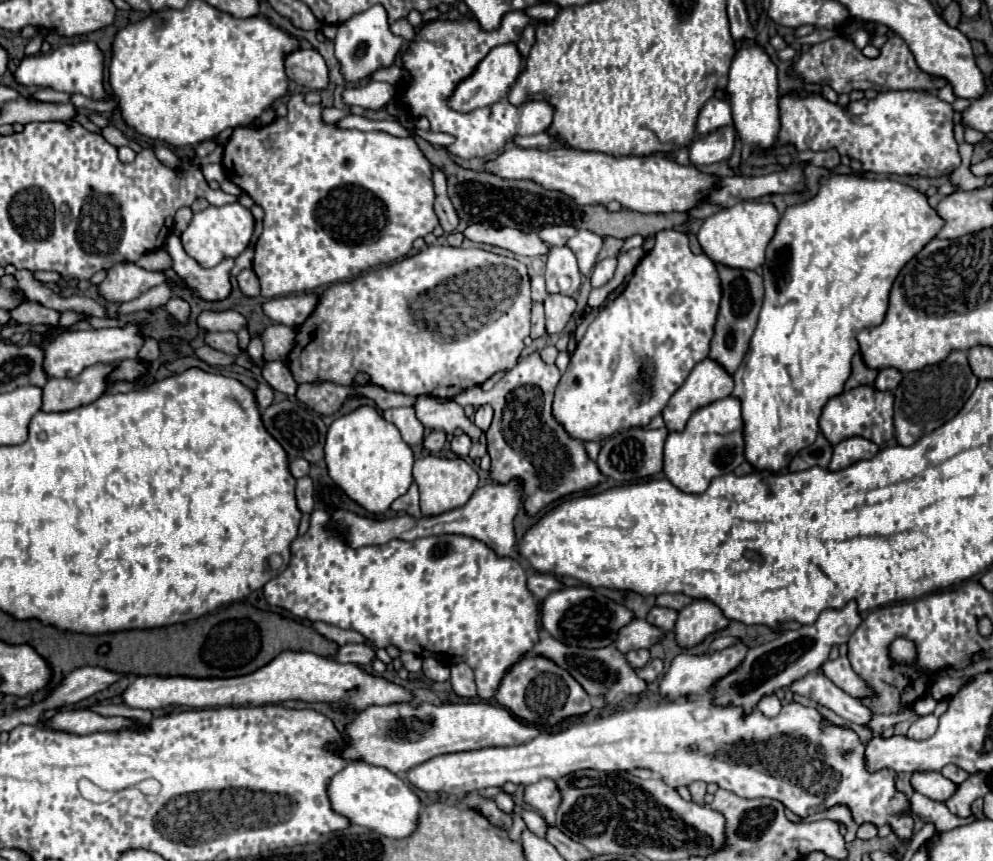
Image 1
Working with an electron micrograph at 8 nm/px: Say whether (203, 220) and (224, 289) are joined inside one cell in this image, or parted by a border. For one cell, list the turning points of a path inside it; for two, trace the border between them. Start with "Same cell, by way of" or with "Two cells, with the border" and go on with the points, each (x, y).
Two cells, with the border (181, 236), (184, 251), (202, 267), (215, 267), (224, 259), (232, 258), (235, 260)

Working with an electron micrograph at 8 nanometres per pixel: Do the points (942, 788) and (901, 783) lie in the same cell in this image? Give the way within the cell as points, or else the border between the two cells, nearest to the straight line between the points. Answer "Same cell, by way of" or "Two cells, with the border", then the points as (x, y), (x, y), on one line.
Two cells, with the border (913, 774), (912, 779), (910, 779), (910, 783), (912, 783), (912, 787), (914, 788), (915, 792)

